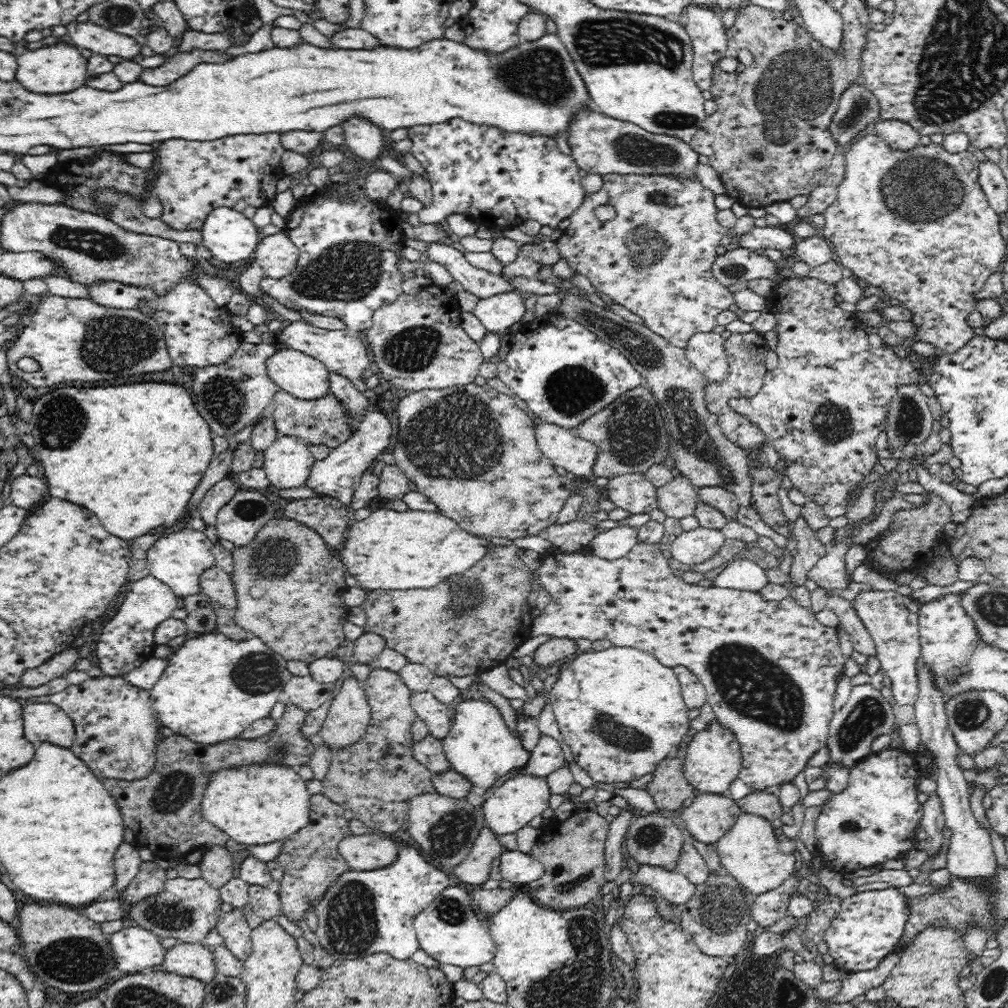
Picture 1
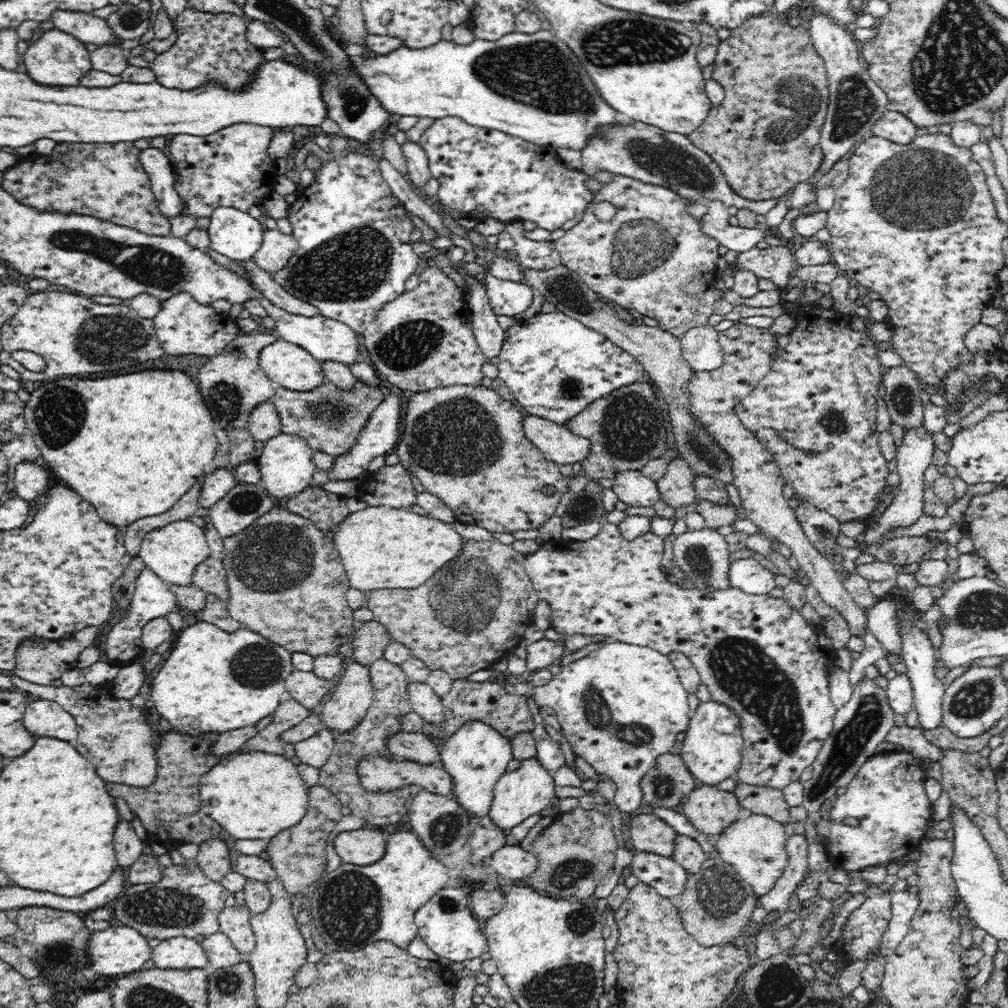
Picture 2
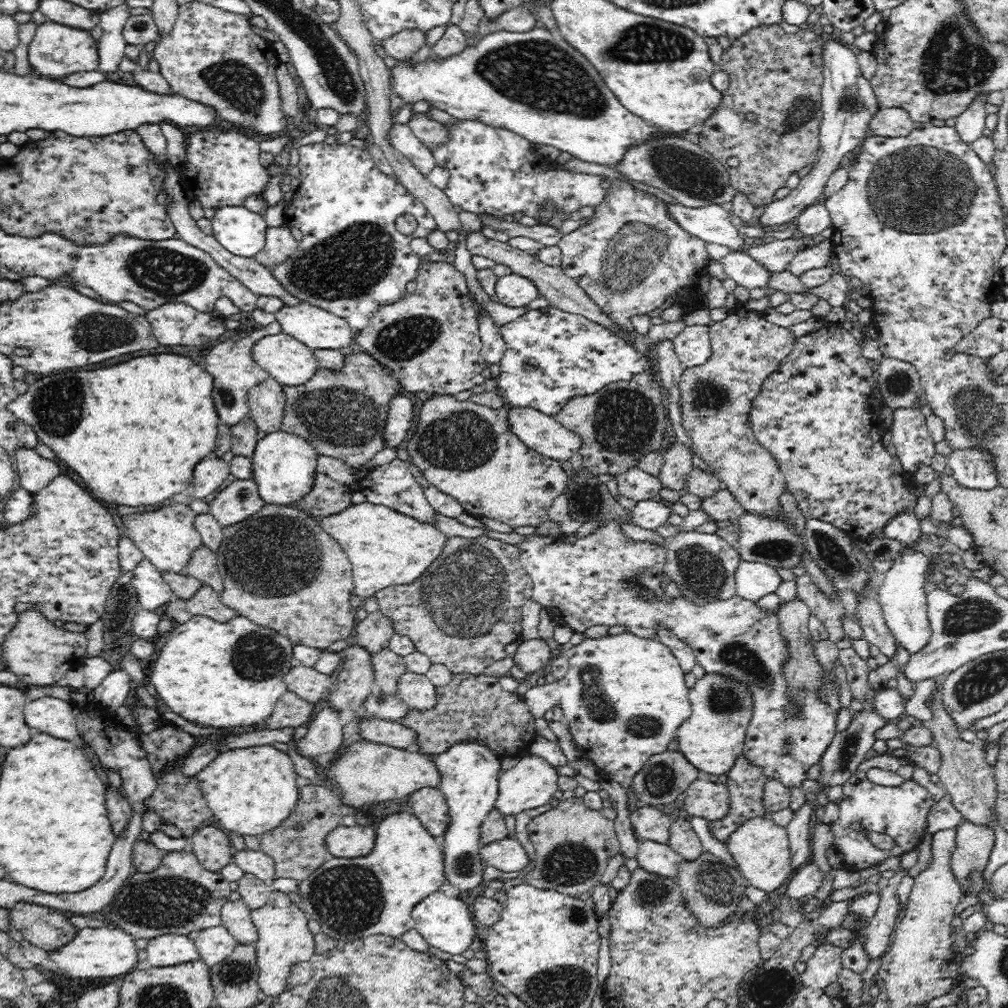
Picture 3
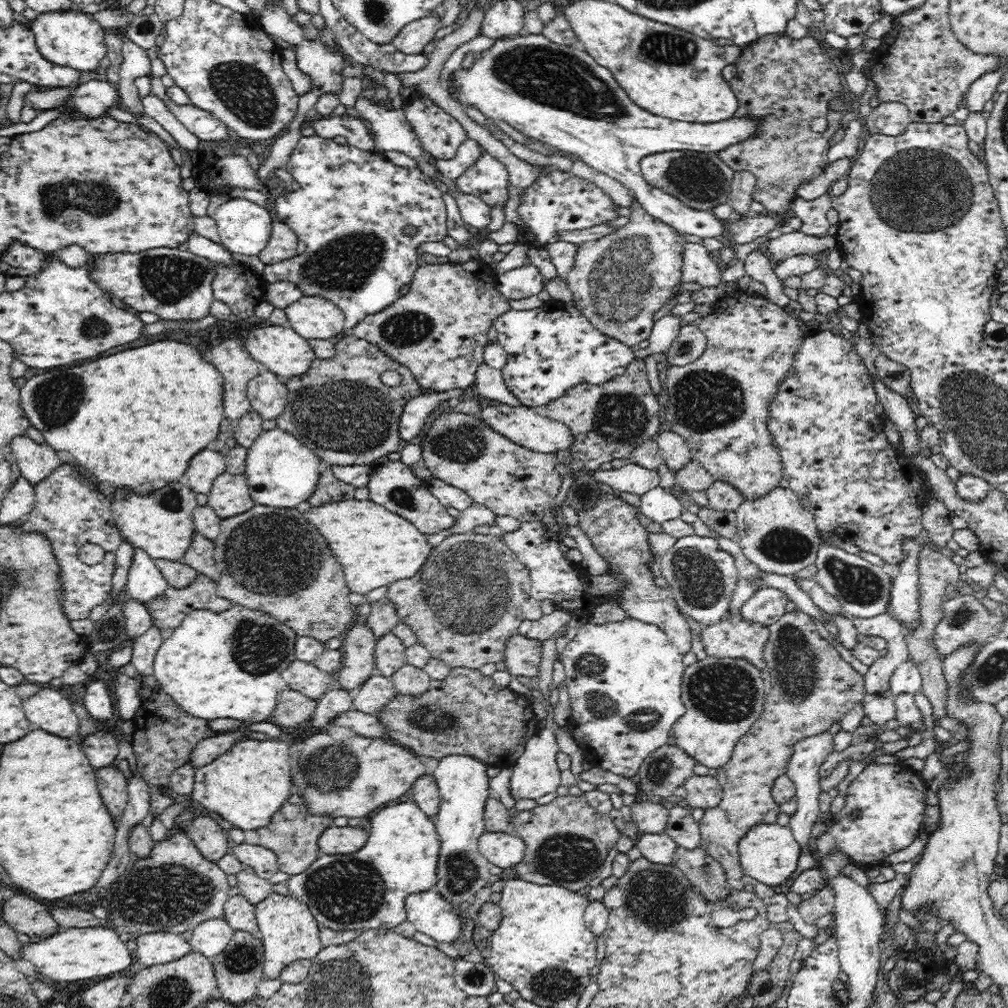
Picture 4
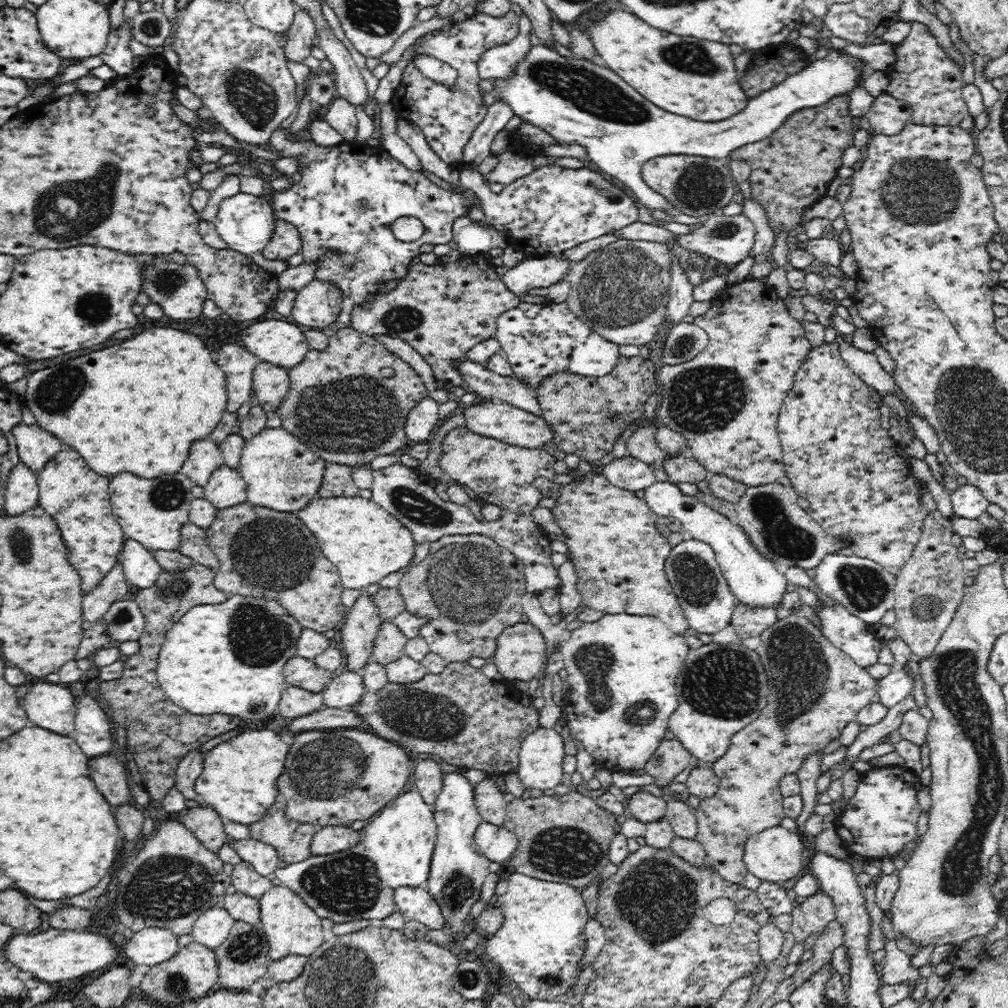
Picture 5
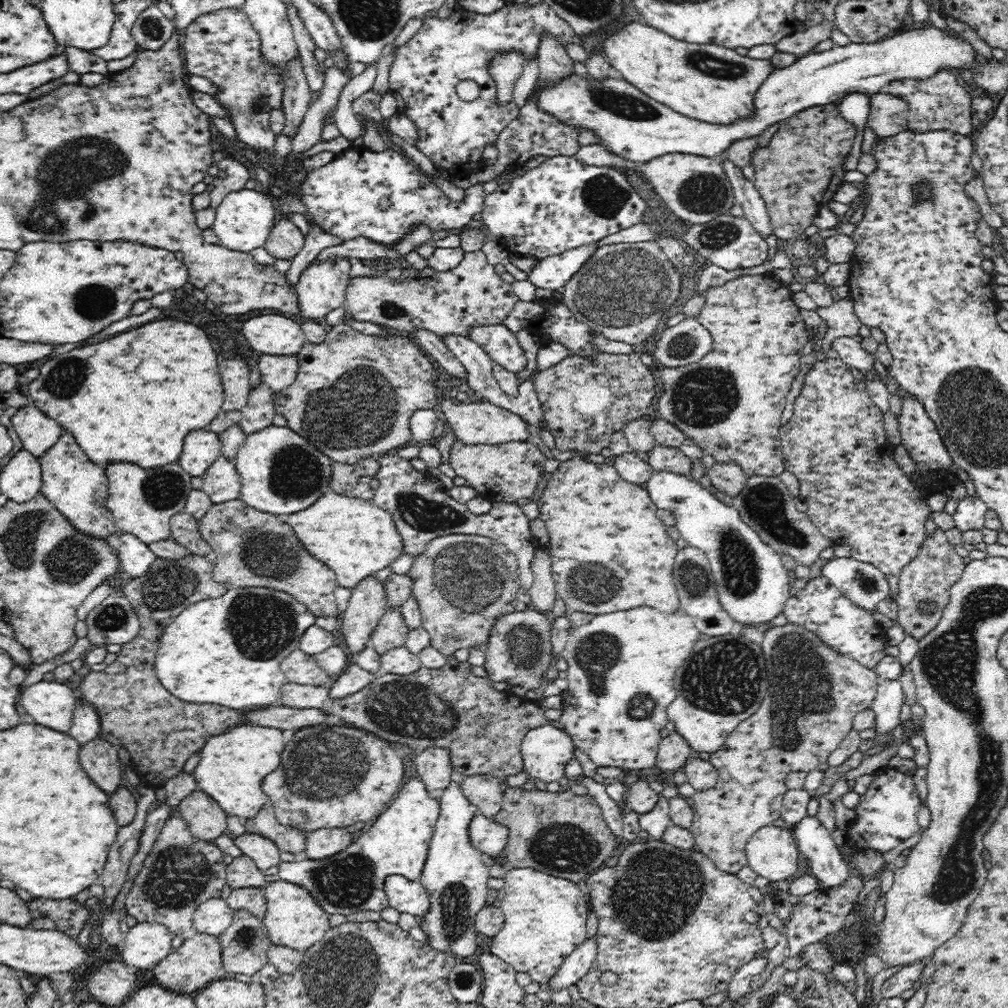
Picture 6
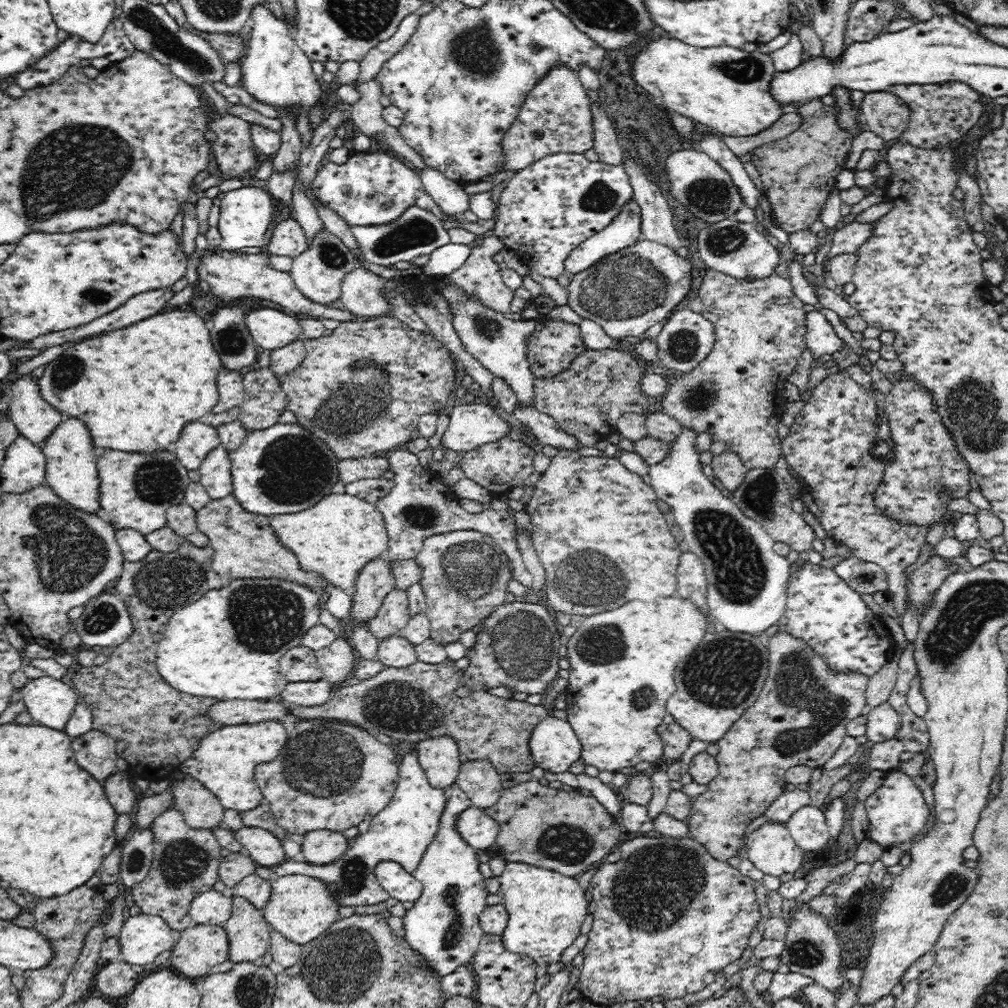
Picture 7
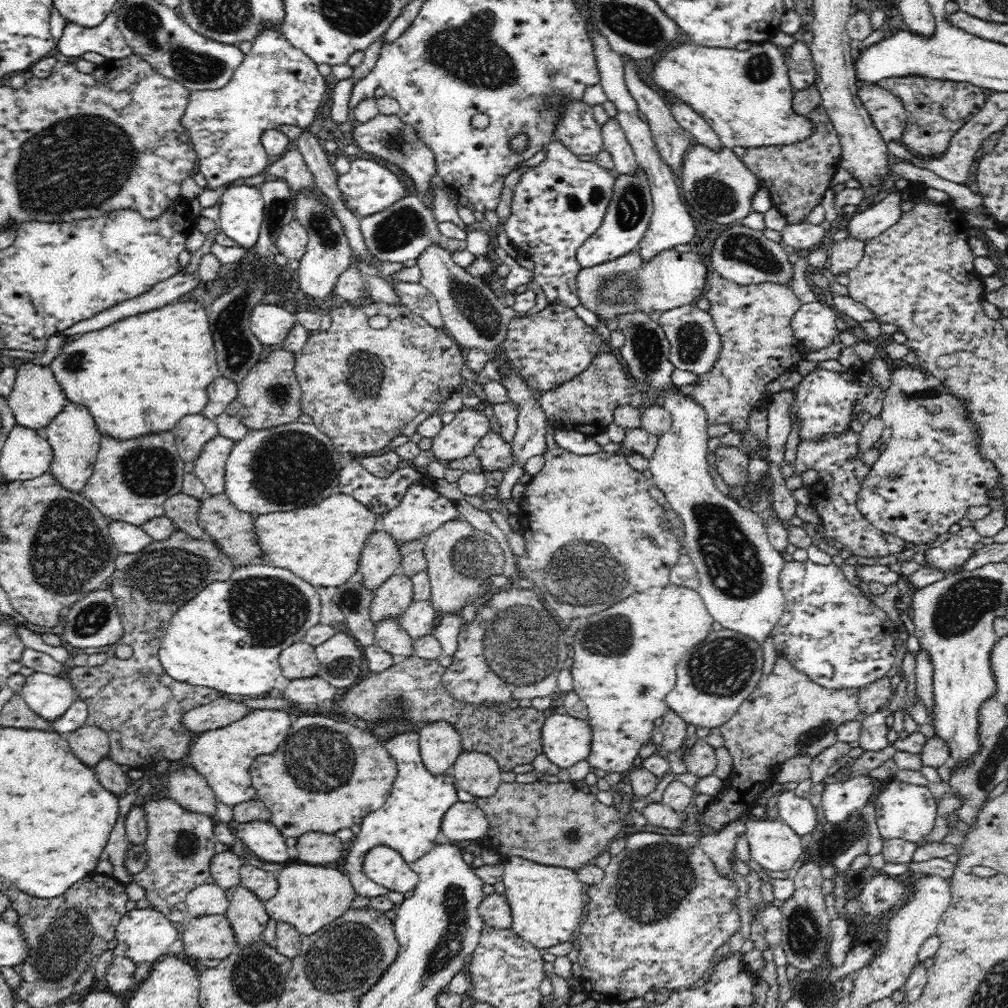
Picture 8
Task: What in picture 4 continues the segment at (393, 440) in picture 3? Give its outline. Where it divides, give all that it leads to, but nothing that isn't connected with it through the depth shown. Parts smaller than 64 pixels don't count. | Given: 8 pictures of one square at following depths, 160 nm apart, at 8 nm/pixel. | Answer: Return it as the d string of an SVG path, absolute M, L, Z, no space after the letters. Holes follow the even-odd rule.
M466 388L436 393L424 391L420 396L408 400L408 403L404 405L399 423L399 436L402 443L411 441L422 432L422 428L429 421L430 414L436 411L443 401L458 398L464 393L466 393Z

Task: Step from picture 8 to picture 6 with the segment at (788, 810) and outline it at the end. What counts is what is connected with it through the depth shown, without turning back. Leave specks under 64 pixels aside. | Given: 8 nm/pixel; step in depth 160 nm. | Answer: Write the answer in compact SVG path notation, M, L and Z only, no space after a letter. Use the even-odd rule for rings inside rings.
M808 815L791 829L799 852L810 862L812 875L820 885L833 890L842 888L854 868L842 858L830 831L816 817Z

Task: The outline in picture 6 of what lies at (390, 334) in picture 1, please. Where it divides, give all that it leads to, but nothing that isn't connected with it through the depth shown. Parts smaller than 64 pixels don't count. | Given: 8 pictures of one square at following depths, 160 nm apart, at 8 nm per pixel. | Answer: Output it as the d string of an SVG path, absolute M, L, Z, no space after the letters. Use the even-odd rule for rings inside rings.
M480 250L465 252L460 264L444 272L429 266L422 269L411 266L403 269L396 267L389 270L386 276L356 277L350 280L347 286L344 305L352 314L352 319L358 322L370 322L394 330L404 330L413 336L416 331L424 329L444 340L450 335L469 337L469 330L474 327L503 324L503 320L518 301L512 285L500 278L494 270L494 265L486 261L486 255Z

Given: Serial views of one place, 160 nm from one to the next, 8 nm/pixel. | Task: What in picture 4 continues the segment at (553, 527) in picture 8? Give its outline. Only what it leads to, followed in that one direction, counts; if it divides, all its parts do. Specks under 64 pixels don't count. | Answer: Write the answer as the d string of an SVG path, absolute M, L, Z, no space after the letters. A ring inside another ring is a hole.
M602 493L595 507L579 514L579 526L586 532L598 553L609 564L614 564L626 580L618 594L622 596L621 607L633 619L641 620L646 624L656 625L667 634L677 647L680 655L688 654L691 649L692 629L686 618L678 611L677 602L669 589L654 585L654 576L648 570L648 562L652 560L651 546L648 543L648 532L640 525L636 514L639 509L626 503L620 497Z

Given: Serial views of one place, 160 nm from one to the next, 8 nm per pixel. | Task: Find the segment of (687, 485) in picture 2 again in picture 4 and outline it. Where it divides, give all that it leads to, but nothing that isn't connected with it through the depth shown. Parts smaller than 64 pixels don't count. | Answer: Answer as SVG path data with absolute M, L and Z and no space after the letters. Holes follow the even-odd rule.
M664 431L657 436L656 442L662 453L663 464L672 473L680 472L693 459L688 444L676 432Z

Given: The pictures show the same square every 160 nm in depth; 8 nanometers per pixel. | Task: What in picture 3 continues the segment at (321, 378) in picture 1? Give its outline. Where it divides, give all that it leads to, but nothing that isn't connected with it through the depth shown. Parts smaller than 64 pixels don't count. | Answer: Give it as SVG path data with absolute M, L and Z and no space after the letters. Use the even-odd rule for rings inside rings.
M284 333L257 340L252 354L257 366L283 386L306 384L319 369L313 350Z

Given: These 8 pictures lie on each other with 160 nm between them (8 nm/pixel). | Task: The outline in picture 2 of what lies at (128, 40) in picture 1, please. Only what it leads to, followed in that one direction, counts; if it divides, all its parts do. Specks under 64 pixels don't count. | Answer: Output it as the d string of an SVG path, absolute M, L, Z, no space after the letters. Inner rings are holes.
M57 10L51 20L56 29L76 37L84 44L96 44L98 47L106 45L121 47L124 41L103 18L90 13Z

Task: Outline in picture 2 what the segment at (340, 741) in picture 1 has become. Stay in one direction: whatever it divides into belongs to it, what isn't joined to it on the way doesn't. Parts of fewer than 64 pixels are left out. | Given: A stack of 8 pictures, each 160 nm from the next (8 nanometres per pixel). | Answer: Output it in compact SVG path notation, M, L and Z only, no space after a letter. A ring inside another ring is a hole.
M356 661L348 664L334 694L324 704L322 720L325 728L334 734L353 731L367 715L373 700L369 668Z

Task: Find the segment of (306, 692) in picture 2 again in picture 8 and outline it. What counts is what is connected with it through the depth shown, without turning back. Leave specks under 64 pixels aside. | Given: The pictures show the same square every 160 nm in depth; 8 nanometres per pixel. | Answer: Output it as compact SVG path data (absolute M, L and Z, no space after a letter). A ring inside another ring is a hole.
M303 640L285 648L279 654L278 662L281 674L290 680L316 676L320 666L315 647Z

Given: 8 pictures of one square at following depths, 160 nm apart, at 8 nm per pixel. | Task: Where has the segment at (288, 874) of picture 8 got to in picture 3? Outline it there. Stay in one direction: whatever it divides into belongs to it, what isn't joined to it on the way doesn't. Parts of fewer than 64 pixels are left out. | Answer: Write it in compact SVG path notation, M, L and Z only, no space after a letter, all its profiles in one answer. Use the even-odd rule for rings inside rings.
M273 891L268 904L251 910L251 920L257 929L257 942L254 944L259 967L258 986L265 1000L274 1000L286 990L291 970L302 962L315 960L314 936L308 930L308 919L302 908L290 899L289 894Z

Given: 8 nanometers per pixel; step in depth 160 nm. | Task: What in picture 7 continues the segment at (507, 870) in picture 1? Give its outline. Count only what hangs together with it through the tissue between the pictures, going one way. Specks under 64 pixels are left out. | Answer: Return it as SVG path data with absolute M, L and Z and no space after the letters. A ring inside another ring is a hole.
M470 807L459 814L456 830L470 846L487 850L495 844L500 825L482 809Z

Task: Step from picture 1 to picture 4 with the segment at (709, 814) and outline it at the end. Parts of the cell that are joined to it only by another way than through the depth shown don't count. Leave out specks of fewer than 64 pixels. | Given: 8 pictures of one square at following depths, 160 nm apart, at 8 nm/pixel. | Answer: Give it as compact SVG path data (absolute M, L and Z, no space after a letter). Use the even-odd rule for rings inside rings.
M694 775L688 778L683 786L687 792L685 800L691 809L714 808L723 797L723 787L717 777Z

